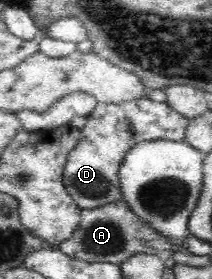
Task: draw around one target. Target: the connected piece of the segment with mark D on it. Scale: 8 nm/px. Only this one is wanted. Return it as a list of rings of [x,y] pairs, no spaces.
[[[148,97],[121,102],[97,101],[94,109],[86,116],[80,142],[70,151],[65,161],[62,181],[66,191],[80,209],[122,200],[117,171],[126,153],[142,141],[166,139],[182,142],[188,120],[166,102],[154,101]]]

